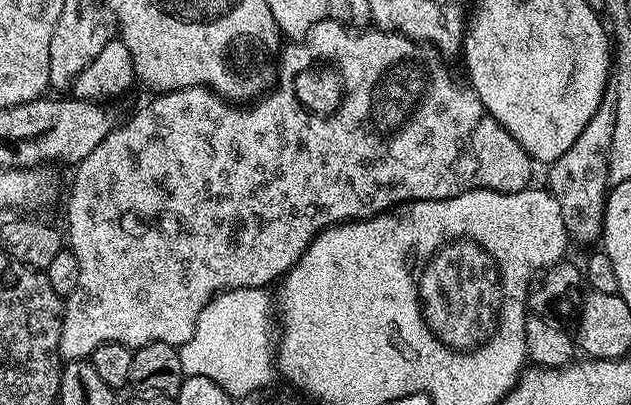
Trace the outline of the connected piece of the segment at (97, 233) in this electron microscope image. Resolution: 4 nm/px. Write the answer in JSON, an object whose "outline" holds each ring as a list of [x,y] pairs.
{"outline":[[[328,16],[320,24],[316,24],[310,29],[314,33],[314,42],[310,42],[310,46],[314,46],[314,50],[310,50],[310,58],[318,57],[318,54],[322,54],[322,50],[330,50],[330,46],[322,46],[322,34],[326,34],[326,38],[330,38],[330,30],[334,30],[334,34],[342,34],[342,42],[334,42],[334,50],[338,50],[338,46],[342,46],[342,74],[340,75],[344,80],[344,88],[340,92],[342,103],[339,104],[338,111],[335,114],[328,115],[327,118],[321,118],[321,114],[318,112],[310,113],[310,150],[308,152],[298,146],[298,140],[296,140],[296,144],[292,144],[294,140],[288,138],[288,130],[282,128],[282,102],[280,100],[284,96],[278,96],[277,88],[271,89],[249,104],[238,105],[220,97],[212,90],[207,90],[205,86],[193,86],[192,88],[184,88],[183,90],[167,90],[159,93],[157,96],[151,97],[154,99],[147,106],[140,107],[123,126],[122,123],[115,125],[114,129],[108,132],[108,136],[104,136],[104,140],[100,140],[100,144],[96,144],[96,149],[93,152],[88,152],[88,156],[84,156],[84,160],[73,167],[74,183],[70,186],[70,199],[66,202],[66,226],[64,225],[64,230],[68,235],[68,249],[73,252],[77,262],[80,264],[82,282],[76,288],[76,292],[72,292],[64,299],[62,331],[60,332],[60,344],[58,345],[58,353],[63,359],[89,359],[90,354],[96,352],[96,348],[100,348],[100,344],[104,344],[105,342],[119,342],[131,348],[137,348],[149,342],[163,342],[164,344],[172,344],[177,347],[183,346],[185,342],[192,340],[192,332],[196,332],[196,320],[200,316],[202,309],[208,305],[214,295],[221,294],[224,290],[235,290],[241,286],[244,288],[256,288],[257,286],[266,288],[269,287],[269,282],[275,281],[274,283],[277,283],[279,279],[285,276],[298,263],[300,256],[310,247],[310,241],[321,230],[327,230],[329,226],[336,226],[340,222],[358,222],[361,218],[370,218],[373,214],[383,214],[385,210],[393,210],[394,207],[400,206],[404,202],[423,202],[424,200],[451,198],[452,196],[460,196],[469,190],[495,190],[496,192],[511,194],[512,192],[520,192],[521,190],[527,189],[531,185],[530,177],[533,176],[534,169],[536,169],[534,159],[530,158],[528,152],[516,142],[514,137],[487,112],[484,104],[480,104],[476,92],[471,90],[469,85],[462,83],[461,86],[454,79],[453,72],[446,67],[447,59],[438,49],[421,42],[413,42],[412,39],[405,38],[404,35],[397,32],[387,32],[377,28],[347,28]]]}

